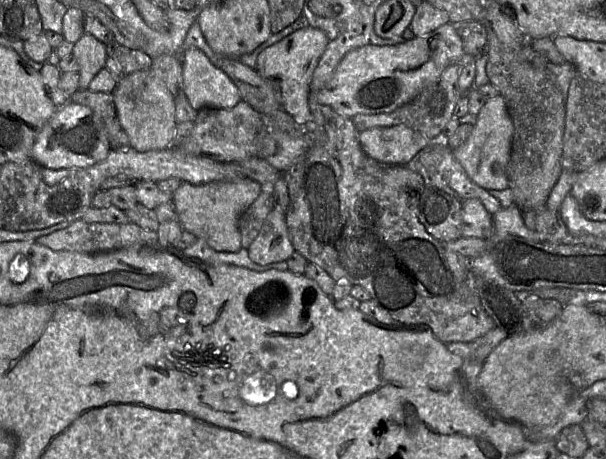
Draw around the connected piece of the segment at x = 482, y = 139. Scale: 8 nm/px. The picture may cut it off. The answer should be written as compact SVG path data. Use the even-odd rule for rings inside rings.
M501 95L486 101L467 140L452 150L468 177L486 190L503 190L509 187L506 169L510 160L514 125Z

